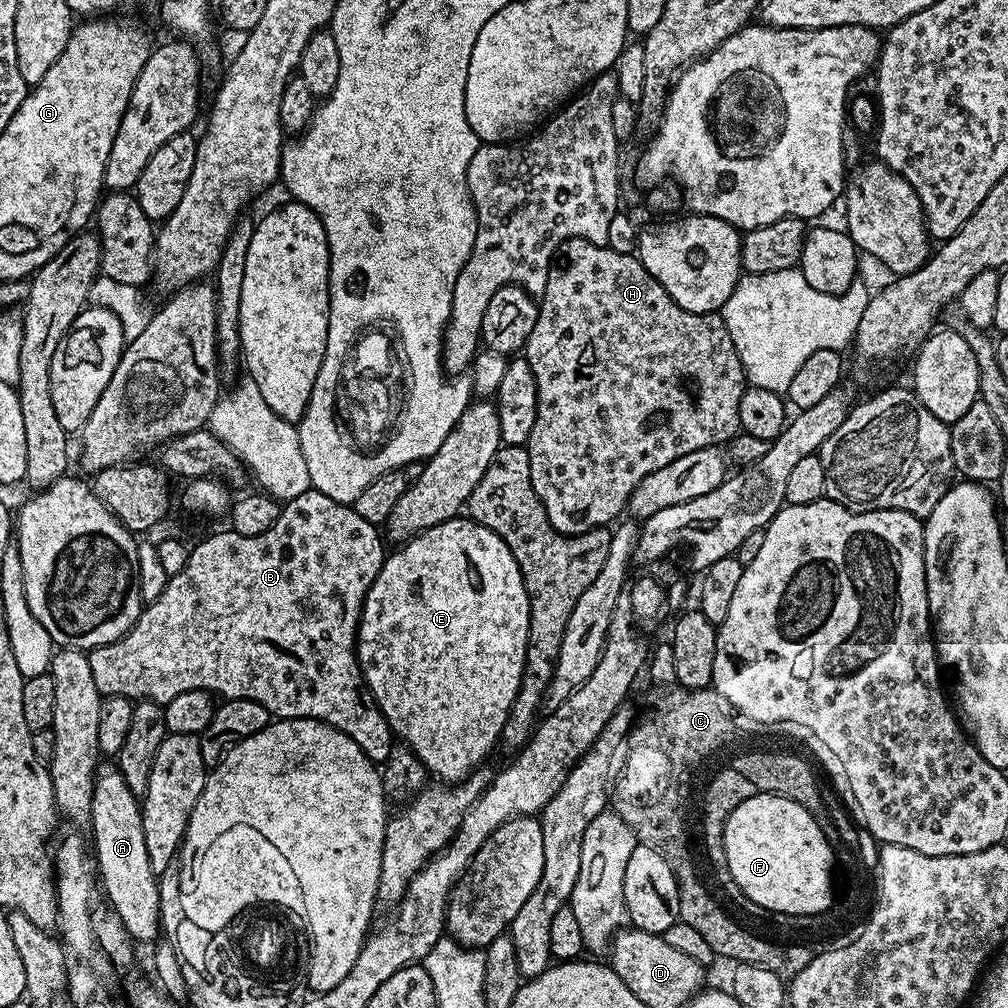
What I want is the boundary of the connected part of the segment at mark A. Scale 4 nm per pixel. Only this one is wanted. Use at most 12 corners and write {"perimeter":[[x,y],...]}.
{"perimeter":[[112,762],[92,781],[98,880],[129,937],[160,932],[141,801]]}

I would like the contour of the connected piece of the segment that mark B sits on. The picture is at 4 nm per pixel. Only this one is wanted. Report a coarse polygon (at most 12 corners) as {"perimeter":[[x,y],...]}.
{"perimeter":[[315,490],[216,532],[105,696],[187,690],[318,720],[384,764],[356,630],[377,525]]}

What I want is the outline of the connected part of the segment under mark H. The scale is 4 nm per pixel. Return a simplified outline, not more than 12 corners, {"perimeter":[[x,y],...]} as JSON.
{"perimeter":[[567,240],[522,349],[554,530],[741,431],[723,315]]}

